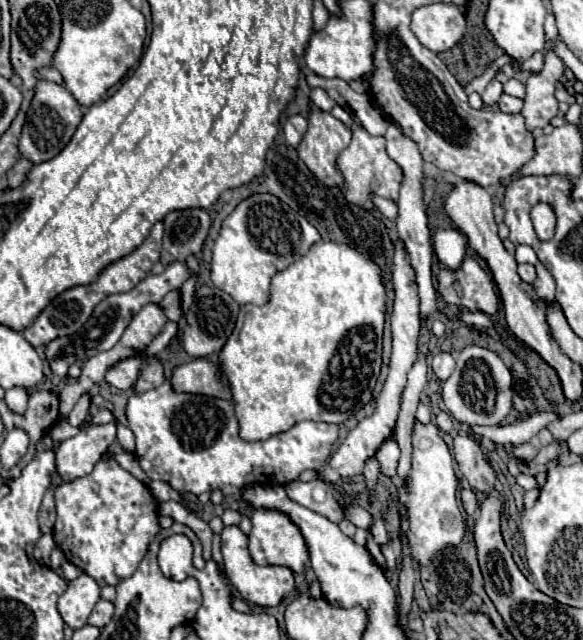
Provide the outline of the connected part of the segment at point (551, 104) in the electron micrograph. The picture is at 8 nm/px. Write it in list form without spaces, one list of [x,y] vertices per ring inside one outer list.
[[[548,50],[544,56],[544,68],[536,74],[530,74],[522,108],[528,130],[536,132],[544,128],[558,114],[558,100],[554,98],[554,92],[558,80],[564,76],[564,70],[566,64],[554,54],[554,50]]]

